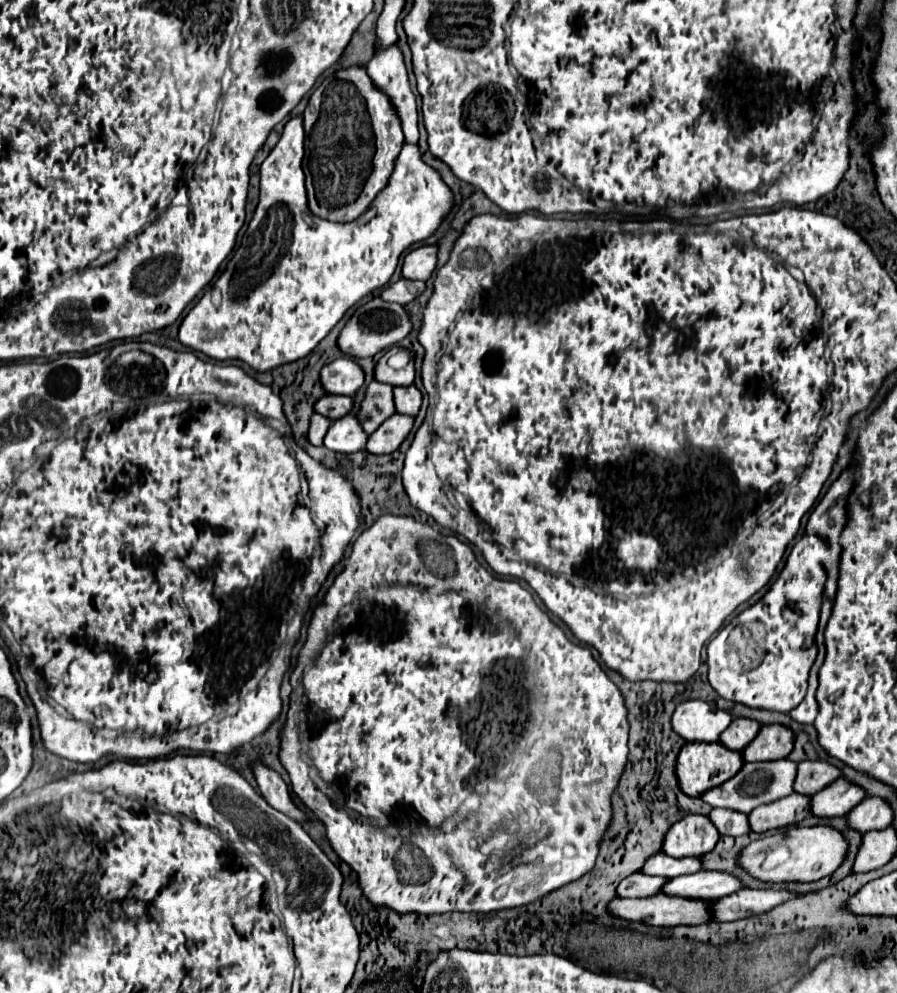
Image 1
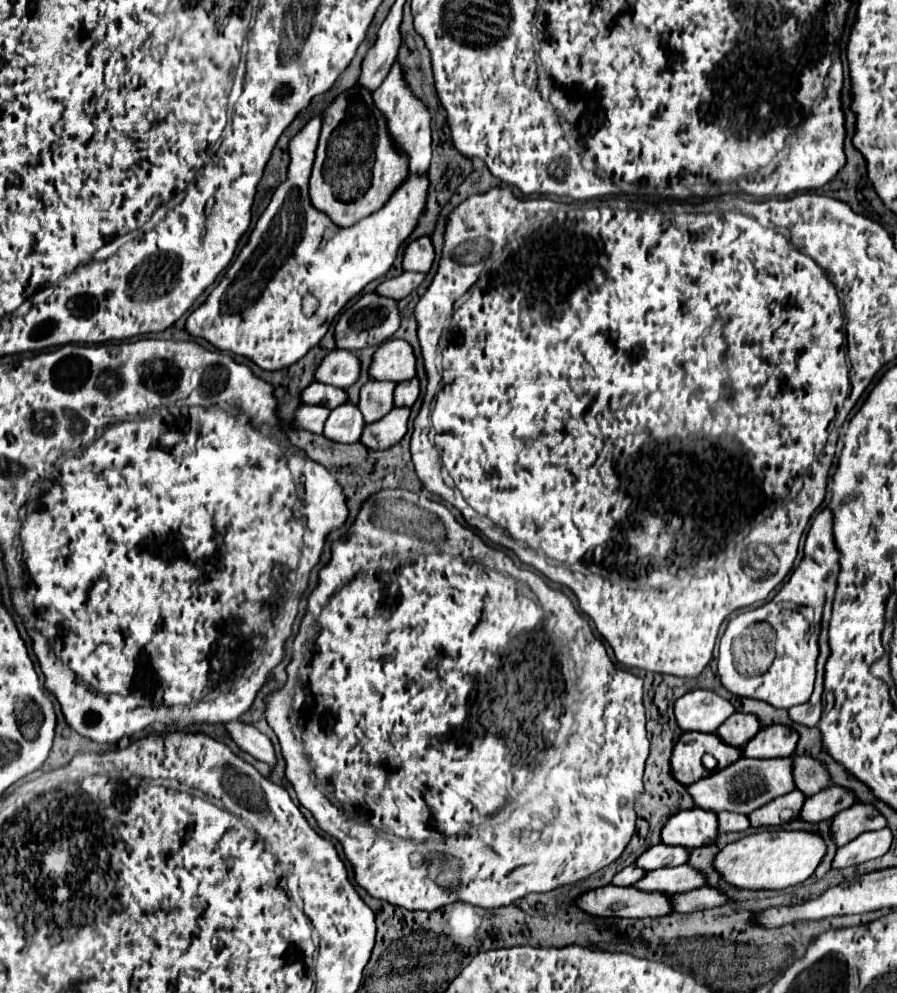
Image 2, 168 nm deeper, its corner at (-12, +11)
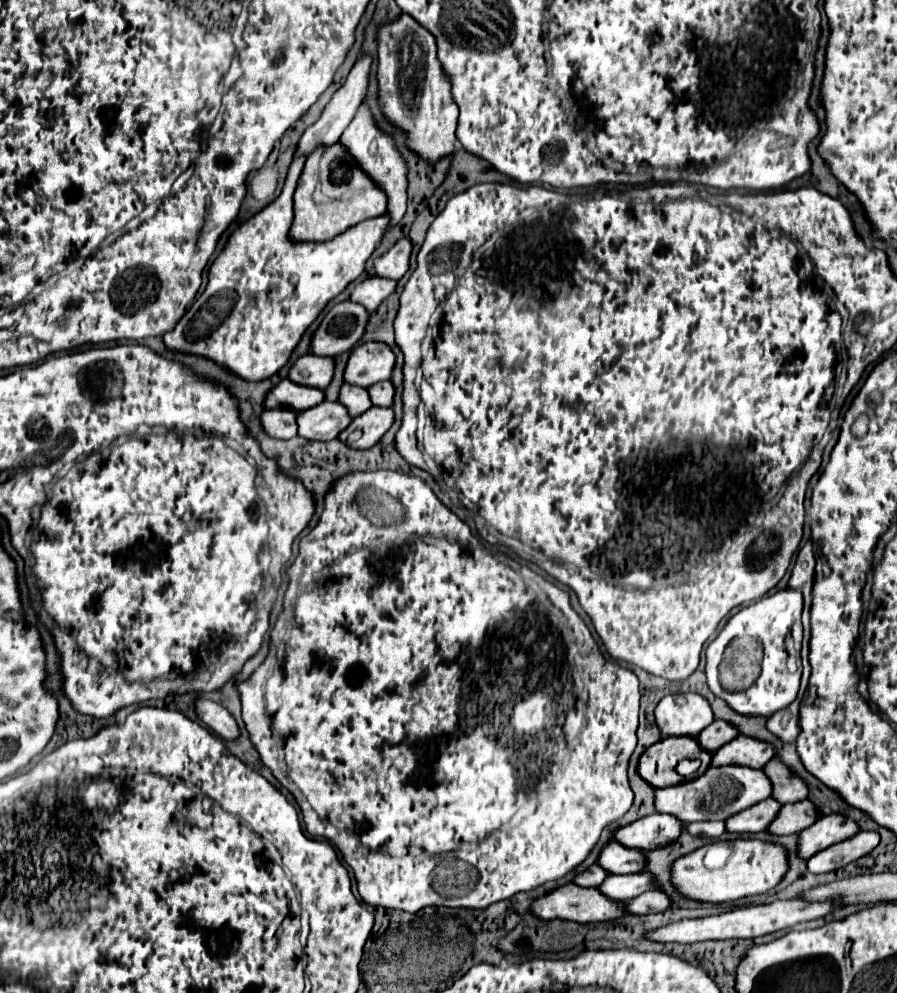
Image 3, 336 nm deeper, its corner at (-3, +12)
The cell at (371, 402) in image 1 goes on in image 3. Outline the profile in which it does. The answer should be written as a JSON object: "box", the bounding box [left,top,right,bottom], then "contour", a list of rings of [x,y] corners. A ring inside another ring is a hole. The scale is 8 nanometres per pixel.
{"box":[339,384,373,418],"contour":[[[343,384],[341,392],[339,392],[339,402],[343,406],[347,406],[351,418],[367,412],[373,404],[367,396],[367,390],[363,390],[361,386],[351,386],[351,384]]]}

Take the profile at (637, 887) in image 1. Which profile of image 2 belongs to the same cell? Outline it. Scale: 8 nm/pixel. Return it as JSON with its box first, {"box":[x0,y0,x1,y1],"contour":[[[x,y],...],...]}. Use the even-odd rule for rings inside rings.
{"box":[612,867,644,885],"contour":[[[624,867],[622,871],[618,871],[614,877],[612,877],[612,885],[634,885],[636,879],[644,877],[644,871],[638,869],[638,867]]]}

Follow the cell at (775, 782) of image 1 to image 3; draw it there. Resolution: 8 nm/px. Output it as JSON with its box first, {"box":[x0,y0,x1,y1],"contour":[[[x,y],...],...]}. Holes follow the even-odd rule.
{"box":[655,766,771,822],"contour":[[[711,766],[703,776],[687,780],[677,786],[655,790],[655,808],[657,812],[675,814],[683,822],[697,820],[727,820],[729,816],[771,798],[771,780],[763,770],[755,768],[739,768],[739,766]]]}

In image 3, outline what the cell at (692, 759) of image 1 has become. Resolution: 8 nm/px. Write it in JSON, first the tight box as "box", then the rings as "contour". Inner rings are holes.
{"box":[639,736,711,788],"contour":[[[675,736],[675,738],[663,738],[651,748],[647,748],[647,752],[643,752],[639,760],[639,774],[655,788],[667,788],[667,786],[681,784],[687,778],[681,776],[675,770],[675,766],[685,758],[701,760],[701,768],[697,770],[699,776],[711,764],[711,754],[703,750],[701,744],[697,744],[697,738]]]}

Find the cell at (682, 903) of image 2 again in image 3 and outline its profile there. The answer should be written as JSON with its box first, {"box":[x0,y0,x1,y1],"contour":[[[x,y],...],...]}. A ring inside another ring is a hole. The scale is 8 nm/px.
{"box":[625,892,671,914],"contour":[[[643,892],[641,896],[627,900],[625,902],[625,910],[631,914],[655,914],[655,912],[663,912],[667,908],[671,908],[671,898],[663,892]]]}

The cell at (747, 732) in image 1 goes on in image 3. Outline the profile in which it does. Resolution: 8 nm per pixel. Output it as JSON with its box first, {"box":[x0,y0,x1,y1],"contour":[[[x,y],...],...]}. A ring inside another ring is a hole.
{"box":[697,720,739,752],"contour":[[[715,720],[713,724],[709,724],[709,726],[697,736],[697,740],[699,740],[699,744],[701,744],[705,750],[715,752],[717,748],[721,748],[721,746],[727,744],[727,742],[731,742],[731,740],[737,738],[737,736],[739,736],[739,730],[737,730],[733,724],[729,724],[729,722],[725,722],[725,720]]]}

